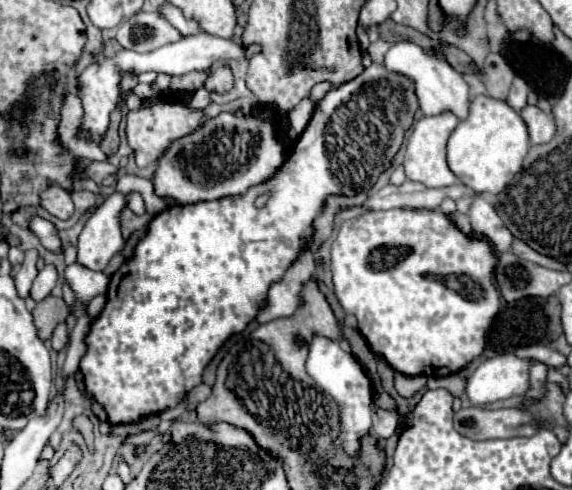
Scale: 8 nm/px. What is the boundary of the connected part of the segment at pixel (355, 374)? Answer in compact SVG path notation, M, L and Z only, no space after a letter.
M314 337L312 345L310 345L310 355L306 361L306 371L324 391L328 391L334 397L334 401L338 401L340 423L342 423L340 437L344 441L344 451L348 455L356 455L360 451L358 437L368 433L368 429L372 427L370 407L368 407L370 399L372 399L372 385L370 385L368 375L362 371L360 363L356 359L352 359L348 353L344 353L336 341L326 339L326 337Z

